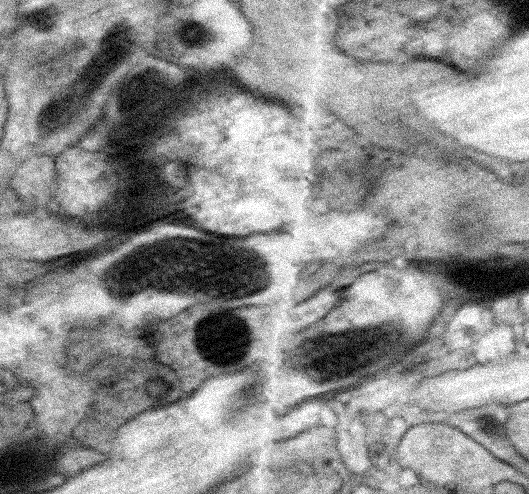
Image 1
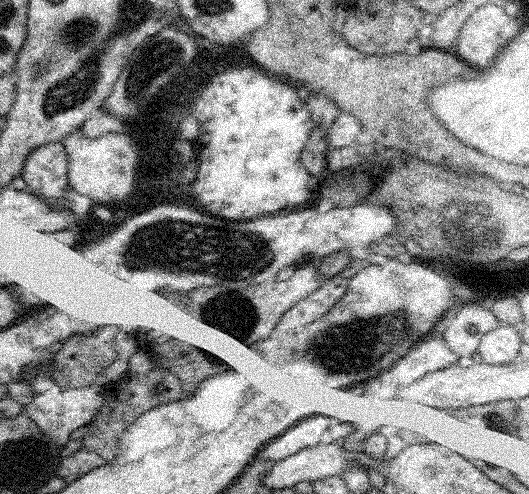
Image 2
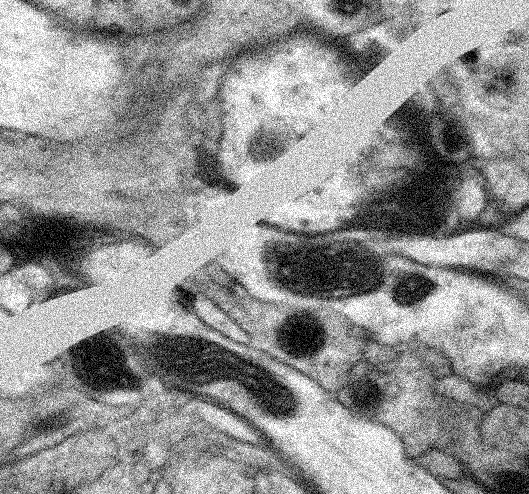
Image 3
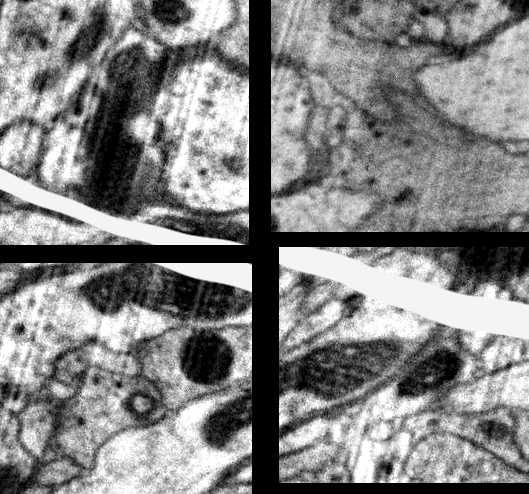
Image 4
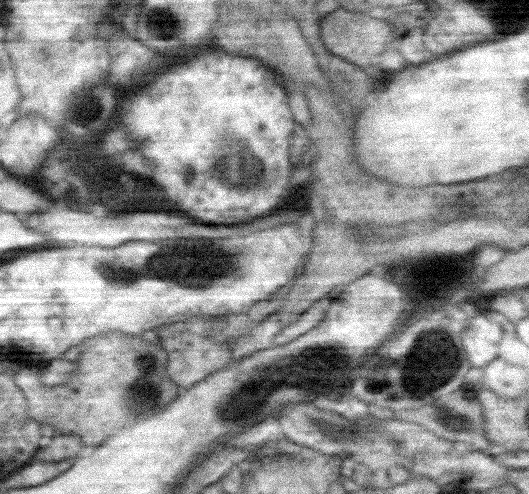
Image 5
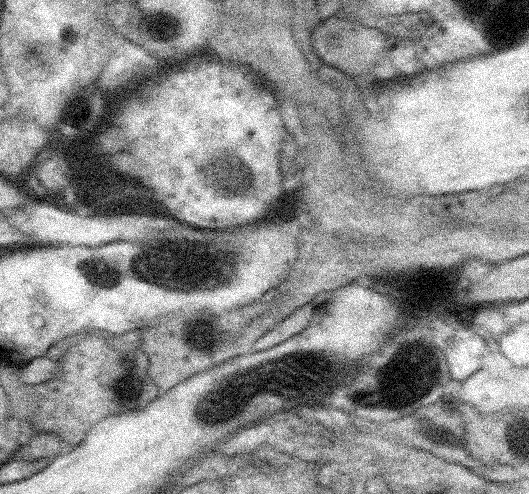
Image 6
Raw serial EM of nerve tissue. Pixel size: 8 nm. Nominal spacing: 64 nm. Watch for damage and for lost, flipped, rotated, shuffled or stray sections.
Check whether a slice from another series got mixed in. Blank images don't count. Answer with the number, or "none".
none

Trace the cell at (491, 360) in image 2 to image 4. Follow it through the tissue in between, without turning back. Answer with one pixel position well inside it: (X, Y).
(507, 350)

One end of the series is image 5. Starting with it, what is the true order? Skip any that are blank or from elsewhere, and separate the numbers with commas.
5, 6, 3, 4, 1, 2

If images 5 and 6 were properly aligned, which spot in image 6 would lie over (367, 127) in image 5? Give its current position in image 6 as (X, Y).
(355, 136)

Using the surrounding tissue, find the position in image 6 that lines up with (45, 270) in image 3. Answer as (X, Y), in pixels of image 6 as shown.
(439, 328)

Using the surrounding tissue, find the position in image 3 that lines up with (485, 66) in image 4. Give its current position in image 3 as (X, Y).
(49, 51)

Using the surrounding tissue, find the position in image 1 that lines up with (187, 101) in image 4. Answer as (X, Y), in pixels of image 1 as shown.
(201, 121)

